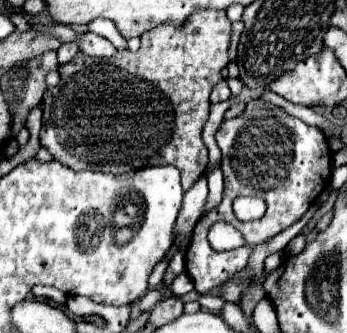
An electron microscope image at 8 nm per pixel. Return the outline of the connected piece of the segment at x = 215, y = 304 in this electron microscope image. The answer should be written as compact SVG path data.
M207 293L207 295L199 295L199 305L203 307L203 309L207 309L207 311L211 311L211 313L219 313L221 311L221 307L225 305L223 303L223 299L219 299L217 295L213 295L213 293Z

